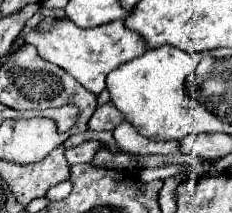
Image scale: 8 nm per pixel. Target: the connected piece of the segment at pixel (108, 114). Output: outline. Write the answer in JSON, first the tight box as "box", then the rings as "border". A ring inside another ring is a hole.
{"box":[88,102,126,132],"border":[[[106,102],[100,108],[96,108],[94,116],[88,122],[88,128],[90,130],[98,130],[98,132],[102,132],[102,130],[110,130],[112,132],[122,122],[126,122],[124,116],[112,106],[112,102]]]}

